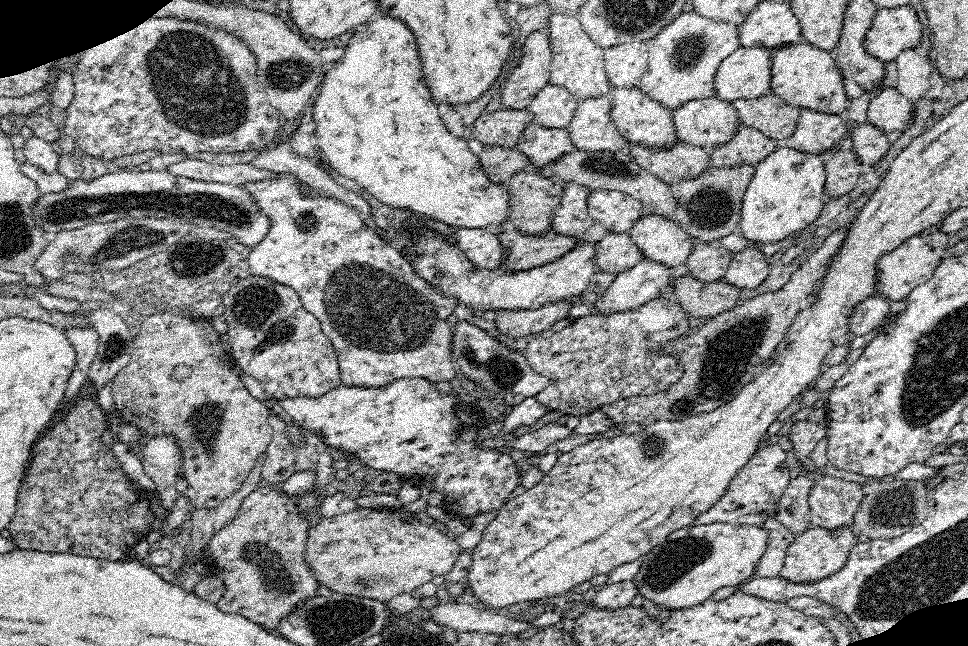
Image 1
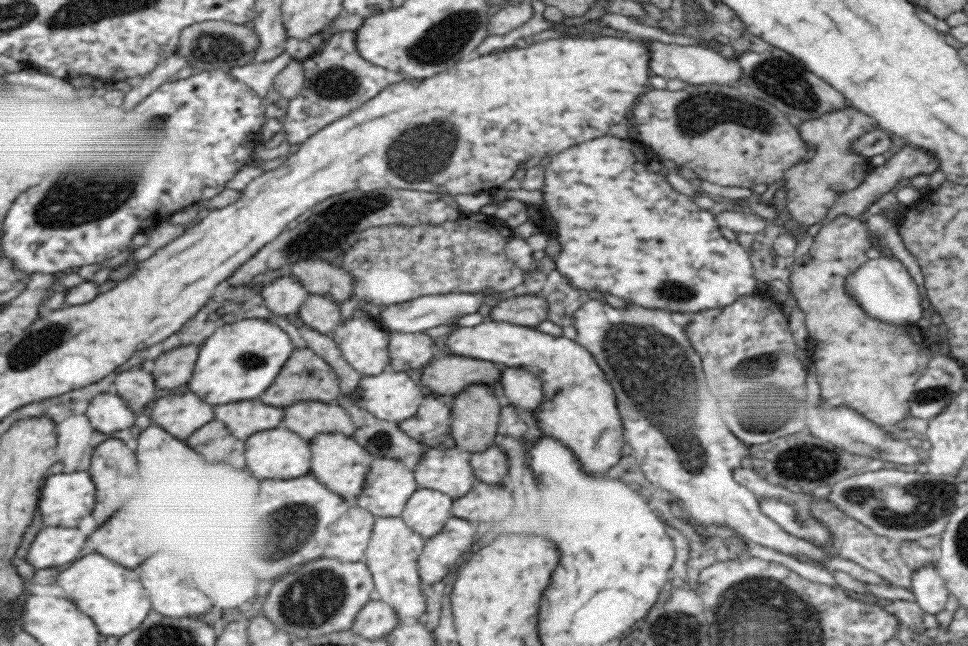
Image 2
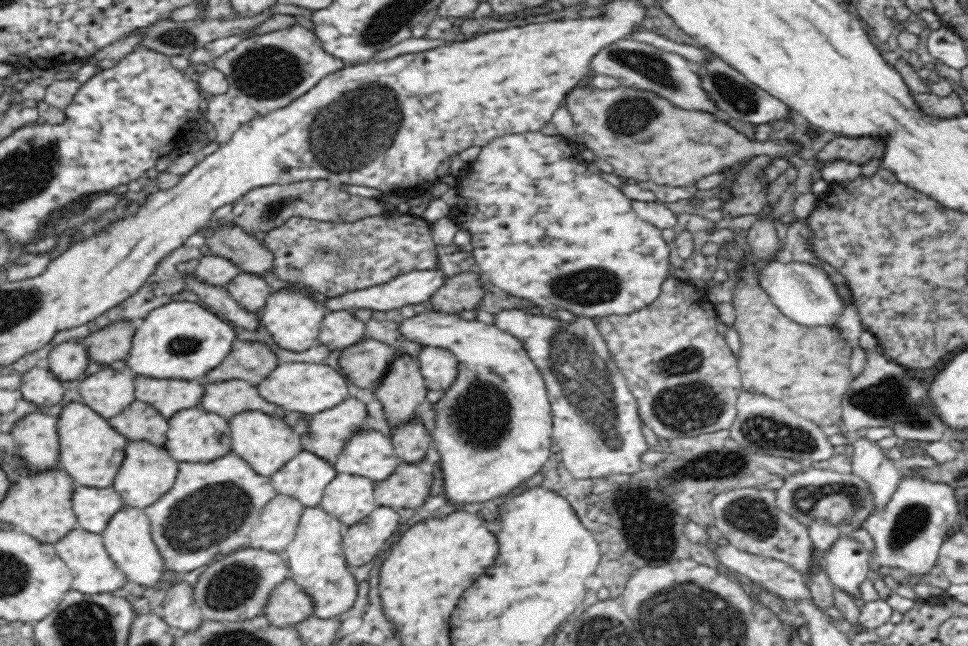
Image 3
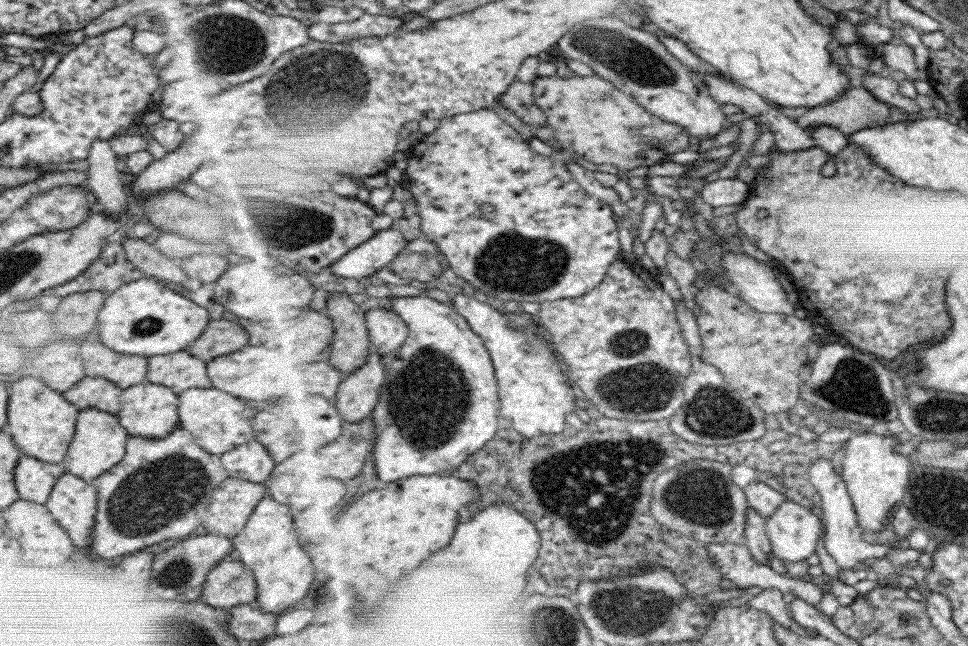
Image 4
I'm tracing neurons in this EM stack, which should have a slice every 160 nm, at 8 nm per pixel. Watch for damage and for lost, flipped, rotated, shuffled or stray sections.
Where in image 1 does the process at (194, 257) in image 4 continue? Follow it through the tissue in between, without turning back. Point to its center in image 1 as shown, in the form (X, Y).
(707, 263)

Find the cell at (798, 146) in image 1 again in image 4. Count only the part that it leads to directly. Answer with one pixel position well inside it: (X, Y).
(60, 365)

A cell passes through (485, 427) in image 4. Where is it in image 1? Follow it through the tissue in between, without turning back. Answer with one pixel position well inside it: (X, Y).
(445, 268)

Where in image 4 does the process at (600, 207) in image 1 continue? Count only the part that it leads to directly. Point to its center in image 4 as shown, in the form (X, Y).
(256, 373)

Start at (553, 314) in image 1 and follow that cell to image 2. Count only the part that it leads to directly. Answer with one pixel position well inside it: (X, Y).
(527, 311)

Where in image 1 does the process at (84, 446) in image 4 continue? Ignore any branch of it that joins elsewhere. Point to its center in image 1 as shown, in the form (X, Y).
(746, 74)

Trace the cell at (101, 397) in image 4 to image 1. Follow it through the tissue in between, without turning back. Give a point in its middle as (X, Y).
(771, 116)

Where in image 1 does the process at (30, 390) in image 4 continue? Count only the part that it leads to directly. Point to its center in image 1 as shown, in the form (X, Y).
(804, 77)

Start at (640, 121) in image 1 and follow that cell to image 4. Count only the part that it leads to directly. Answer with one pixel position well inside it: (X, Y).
(219, 422)

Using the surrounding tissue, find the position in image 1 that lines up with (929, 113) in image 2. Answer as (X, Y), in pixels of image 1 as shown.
(178, 629)

